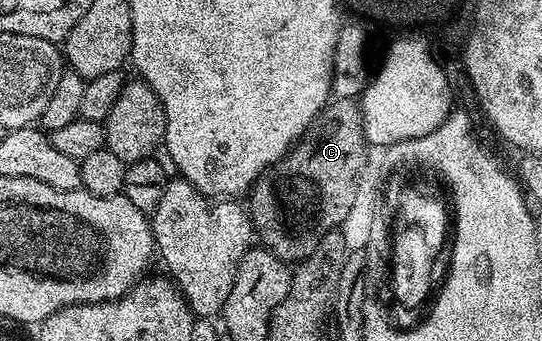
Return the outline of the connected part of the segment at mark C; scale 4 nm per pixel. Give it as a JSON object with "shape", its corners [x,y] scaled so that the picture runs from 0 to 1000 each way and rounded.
{"shape":[[[616,290],[603,299],[601,311],[594,317],[594,328],[585,349],[574,361],[570,378],[563,384],[555,408],[535,434],[533,446],[520,457],[511,478],[485,501],[483,513],[470,525],[467,548],[458,563],[458,616],[461,622],[461,651],[469,660],[474,698],[480,704],[482,721],[489,724],[493,736],[500,736],[511,760],[520,762],[530,777],[548,774],[552,765],[568,757],[576,742],[576,730],[583,730],[583,718],[594,698],[609,677],[622,677],[633,660],[631,651],[648,639],[648,619],[651,616],[651,592],[657,589],[657,566],[661,563],[661,537],[668,531],[668,510],[673,496],[673,443],[677,437],[675,393],[672,390],[672,367],[668,364],[668,320],[666,311],[651,290]]]}

